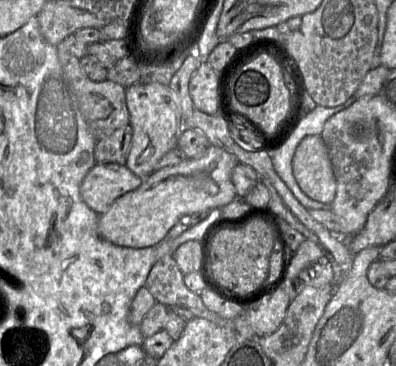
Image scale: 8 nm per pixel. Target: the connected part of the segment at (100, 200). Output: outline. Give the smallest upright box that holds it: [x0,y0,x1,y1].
[80,164,143,215]

